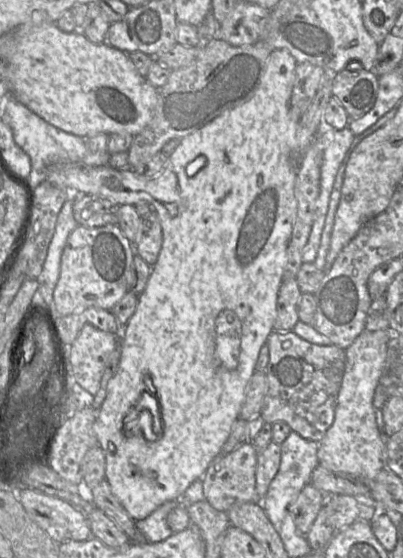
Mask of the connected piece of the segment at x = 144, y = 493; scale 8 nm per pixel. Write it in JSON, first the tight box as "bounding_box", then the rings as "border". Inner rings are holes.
{"bounding_box":[44,49,298,521],"border":[[[275,49],[272,51],[272,53],[269,55],[267,64],[266,64],[266,70],[265,73],[263,74],[261,81],[259,83],[258,88],[256,89],[253,97],[233,108],[228,111],[225,111],[221,115],[217,116],[213,120],[211,120],[209,123],[205,124],[203,127],[200,129],[194,131],[193,133],[183,137],[177,147],[174,149],[174,151],[171,153],[171,155],[168,158],[167,163],[165,164],[163,170],[157,174],[154,177],[145,177],[141,174],[136,173],[133,169],[130,167],[125,167],[122,169],[115,169],[110,167],[109,165],[102,165],[102,166],[85,166],[83,164],[57,164],[57,165],[52,165],[47,168],[47,170],[44,173],[44,179],[49,181],[51,184],[59,187],[59,188],[67,188],[70,191],[72,191],[72,194],[87,194],[87,195],[97,195],[100,197],[107,198],[111,200],[112,202],[123,205],[123,204],[130,204],[130,205],[135,205],[139,201],[146,201],[147,203],[151,204],[157,215],[158,219],[160,222],[160,225],[162,227],[162,247],[157,259],[157,262],[155,265],[152,266],[151,269],[151,274],[148,279],[147,285],[144,289],[144,291],[138,296],[138,305],[136,308],[135,313],[132,315],[132,317],[129,319],[129,321],[123,326],[120,332],[120,358],[119,358],[119,365],[117,368],[117,371],[115,375],[110,379],[108,382],[107,386],[107,394],[106,398],[100,407],[99,410],[96,411],[96,419],[93,424],[93,431],[94,434],[96,435],[97,438],[97,443],[100,446],[100,448],[104,452],[105,456],[105,480],[108,482],[112,494],[116,497],[118,502],[123,506],[123,508],[126,510],[126,512],[129,514],[129,516],[134,520],[134,521],[139,521],[143,520],[146,517],[148,517],[154,510],[156,510],[160,505],[167,501],[174,501],[174,500],[180,500],[186,491],[186,489],[190,486],[192,482],[194,482],[197,479],[201,479],[203,475],[205,474],[208,466],[211,464],[211,462],[217,458],[220,453],[221,449],[224,445],[224,443],[227,441],[231,429],[233,426],[233,423],[239,419],[239,413],[241,410],[241,407],[244,403],[245,396],[246,396],[246,387],[248,385],[249,380],[251,379],[252,375],[255,373],[255,365],[260,353],[260,349],[262,346],[267,343],[267,339],[271,332],[274,330],[274,322],[276,319],[276,311],[277,311],[277,300],[278,300],[278,293],[281,287],[281,284],[283,282],[283,273],[284,269],[287,263],[287,247],[289,240],[292,235],[292,229],[293,229],[293,224],[295,221],[295,216],[296,216],[296,208],[297,208],[297,200],[295,196],[295,183],[296,183],[296,177],[297,177],[297,167],[294,164],[294,156],[296,155],[296,131],[297,131],[297,126],[298,123],[293,119],[293,115],[291,114],[290,111],[290,99],[291,99],[291,94],[292,94],[292,89],[293,89],[293,84],[295,81],[295,69],[296,69],[297,61],[293,57],[293,55],[290,53],[289,50],[287,49]],[[198,156],[204,156],[207,161],[206,165],[199,171],[197,172],[194,176],[189,177],[186,175],[186,166],[194,161]],[[144,392],[148,392],[152,396],[154,396],[159,404],[160,408],[160,417],[161,417],[161,425],[160,425],[160,436],[157,437],[156,440],[149,441],[144,437],[143,431],[145,431],[145,426],[144,423],[141,423],[139,420],[140,414],[137,419],[127,421],[126,422],[126,417],[129,416],[131,411],[135,409],[136,405],[138,404],[142,394]]]}

